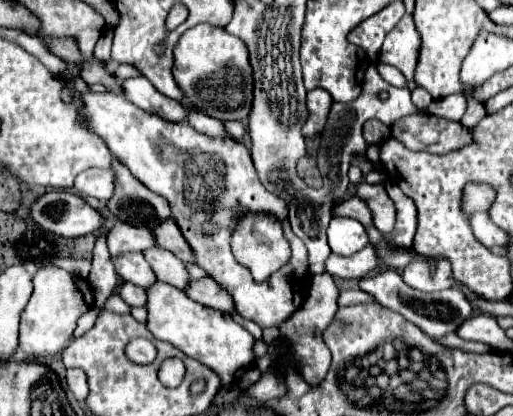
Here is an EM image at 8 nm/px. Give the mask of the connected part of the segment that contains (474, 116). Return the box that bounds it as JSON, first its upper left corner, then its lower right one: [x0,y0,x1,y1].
[462,97,486,127]

